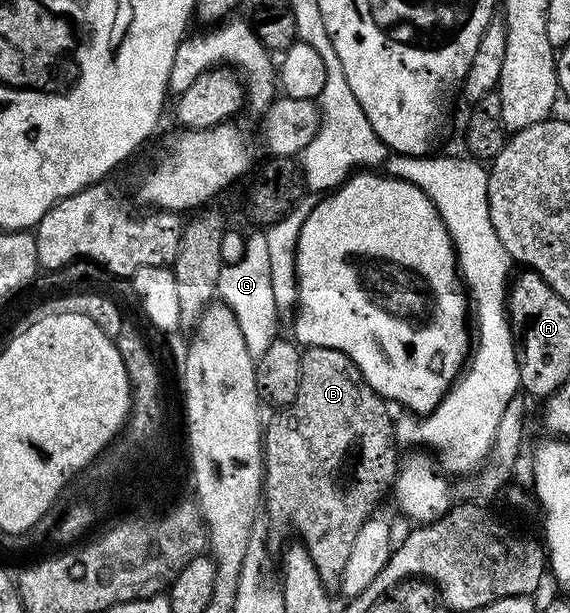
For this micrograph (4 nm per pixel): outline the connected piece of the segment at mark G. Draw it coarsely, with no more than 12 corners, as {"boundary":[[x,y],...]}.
{"boundary":[[255,229],[223,265],[216,294],[235,313],[250,353],[281,327],[268,237]]}

